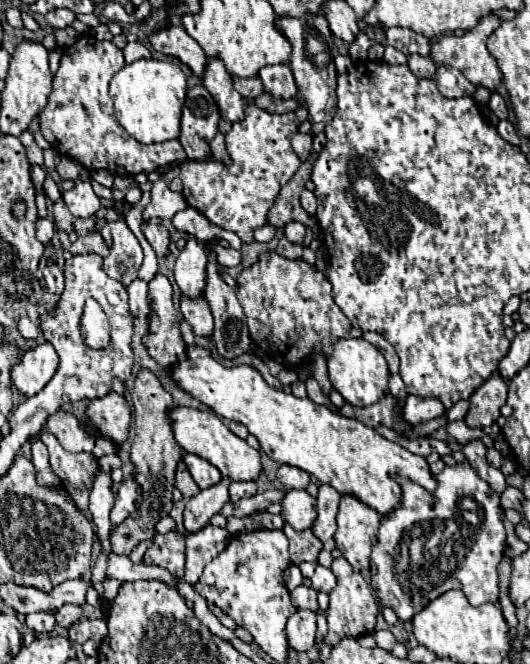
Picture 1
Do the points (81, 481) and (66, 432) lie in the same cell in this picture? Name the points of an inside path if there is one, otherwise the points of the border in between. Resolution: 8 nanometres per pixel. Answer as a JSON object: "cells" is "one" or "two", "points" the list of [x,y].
{"cells":"two","points":[[42,433],[48,432],[56,435],[61,445],[68,452],[85,452],[98,458]]}

